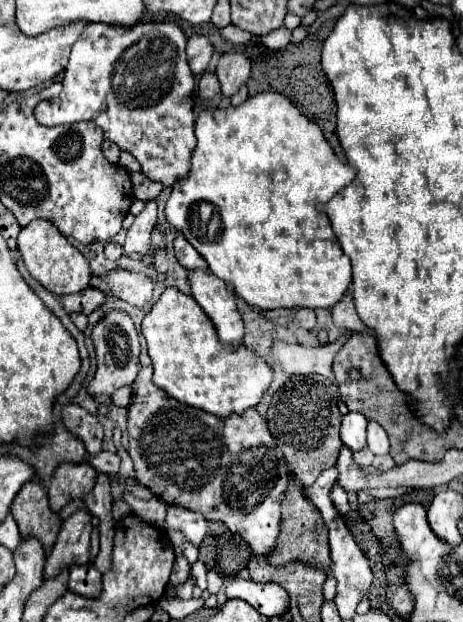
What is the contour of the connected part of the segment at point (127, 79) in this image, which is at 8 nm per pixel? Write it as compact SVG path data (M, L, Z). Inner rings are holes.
M143 22L131 30L121 30L121 28L115 28L115 26L107 26L107 24L87 24L83 34L77 38L77 42L73 44L71 48L71 56L69 56L69 64L65 68L65 78L63 78L63 90L61 94L53 100L43 100L37 104L35 108L35 118L39 124L43 126L57 126L57 124L73 124L73 122L95 122L103 132L105 132L105 138L115 142L121 150L125 152L131 152L135 156L135 160L141 164L141 172L155 180L155 182L161 182L163 186L173 186L177 180L183 180L187 178L189 174L189 168L191 168L191 152L195 148L195 134L193 134L193 90L195 90L195 78L189 70L189 64L187 64L187 56L185 56L185 34L179 30L177 24L173 22Z

